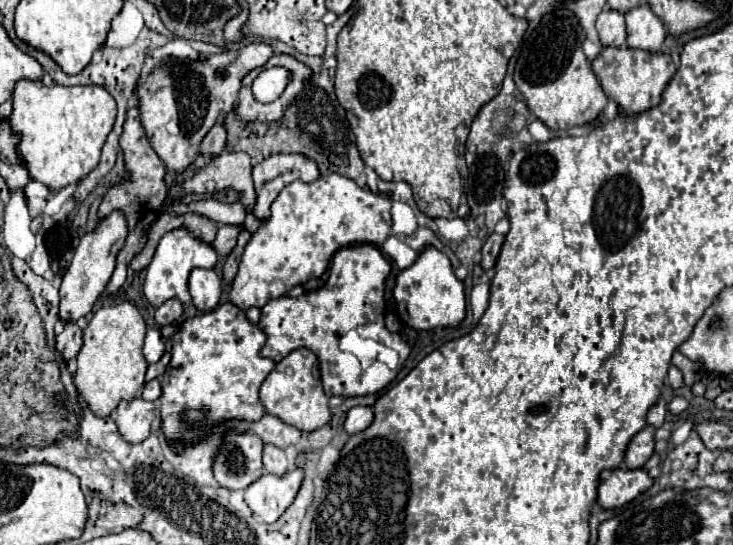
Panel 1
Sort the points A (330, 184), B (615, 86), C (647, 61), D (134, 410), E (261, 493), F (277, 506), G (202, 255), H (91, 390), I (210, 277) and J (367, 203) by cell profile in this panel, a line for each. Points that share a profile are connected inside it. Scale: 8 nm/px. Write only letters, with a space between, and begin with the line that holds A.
A J
B C
D
E F
G
H
I

